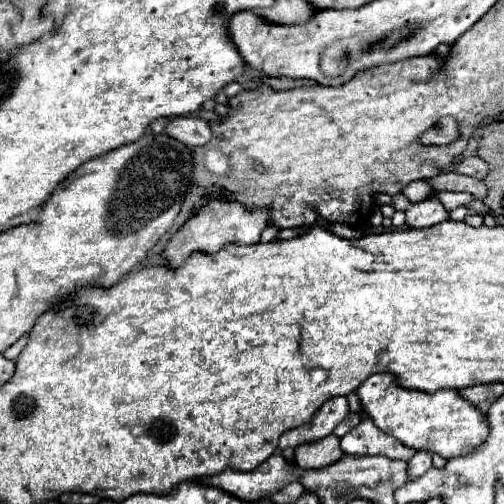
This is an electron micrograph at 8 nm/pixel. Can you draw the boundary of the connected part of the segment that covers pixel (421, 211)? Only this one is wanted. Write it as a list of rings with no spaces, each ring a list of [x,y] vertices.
[[[429,196],[421,202],[413,202],[405,210],[405,216],[407,216],[407,224],[411,228],[429,228],[429,226],[435,226],[449,218],[449,214],[445,212],[445,208],[437,196]]]

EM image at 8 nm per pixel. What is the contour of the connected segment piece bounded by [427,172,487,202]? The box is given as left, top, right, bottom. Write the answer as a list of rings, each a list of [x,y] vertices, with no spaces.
[[[445,172],[441,176],[435,176],[431,180],[427,180],[427,184],[431,188],[437,188],[437,190],[449,190],[449,192],[469,192],[473,194],[477,200],[485,200],[487,196],[487,186],[483,182],[477,182],[475,178],[469,178],[469,176],[459,176],[459,174],[453,174],[453,172]]]

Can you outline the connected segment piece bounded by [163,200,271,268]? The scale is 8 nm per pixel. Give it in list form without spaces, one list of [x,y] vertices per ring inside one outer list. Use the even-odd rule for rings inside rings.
[[[213,200],[207,206],[203,206],[195,216],[191,216],[167,242],[163,256],[169,260],[169,266],[177,268],[185,258],[191,256],[191,252],[207,252],[215,254],[229,242],[243,242],[243,244],[255,244],[261,238],[261,232],[271,224],[271,210],[269,208],[247,208],[239,202],[219,202]]]

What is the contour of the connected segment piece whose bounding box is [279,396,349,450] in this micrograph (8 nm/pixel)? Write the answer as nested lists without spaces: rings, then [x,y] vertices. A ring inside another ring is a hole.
[[[335,396],[335,398],[329,398],[315,414],[313,418],[303,424],[303,426],[297,426],[297,428],[291,428],[289,432],[285,432],[281,438],[279,438],[279,448],[295,448],[299,444],[305,444],[305,442],[313,442],[313,440],[321,440],[325,436],[329,436],[335,426],[339,422],[345,420],[345,416],[349,414],[349,404],[347,404],[347,398],[345,396]]]

